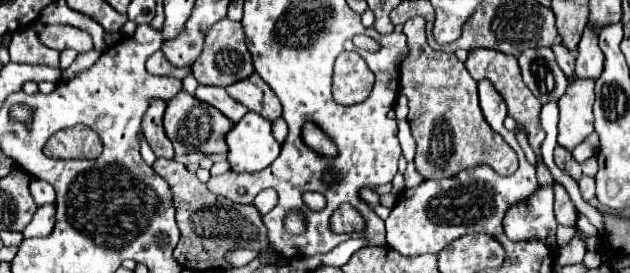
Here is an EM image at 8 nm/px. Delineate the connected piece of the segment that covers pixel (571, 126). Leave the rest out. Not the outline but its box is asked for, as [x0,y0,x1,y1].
[558,80,594,150]

